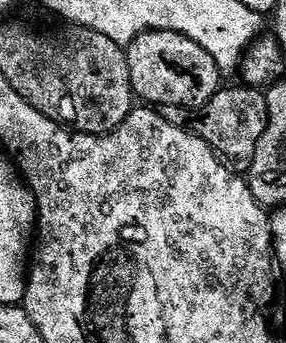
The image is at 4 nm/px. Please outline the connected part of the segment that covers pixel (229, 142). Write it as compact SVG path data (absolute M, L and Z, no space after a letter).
M222 87L203 107L192 112L179 106L160 106L159 111L171 126L191 129L211 150L217 153L234 172L248 173L251 162L255 162L255 149L259 147L259 138L263 138L263 130L267 130L267 98L260 88Z

